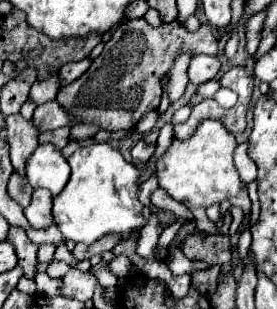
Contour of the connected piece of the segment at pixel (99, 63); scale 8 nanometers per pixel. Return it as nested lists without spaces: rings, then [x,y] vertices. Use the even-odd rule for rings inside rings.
[[[143,17],[127,19],[117,25],[111,39],[103,47],[103,53],[91,63],[91,67],[77,81],[65,85],[57,93],[61,107],[69,109],[69,113],[75,117],[81,117],[81,121],[71,127],[71,139],[93,139],[101,129],[109,133],[133,129],[145,111],[159,107],[159,79],[167,73],[173,59],[179,53],[185,53],[185,49],[189,49],[191,55],[205,53],[215,57],[219,53],[217,39],[209,25],[201,25],[195,33],[189,33],[177,21],[161,27],[151,27]]]

